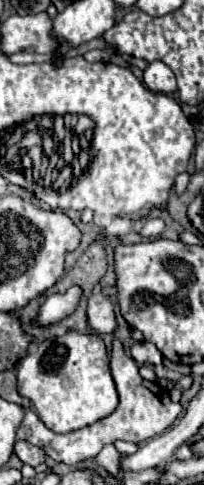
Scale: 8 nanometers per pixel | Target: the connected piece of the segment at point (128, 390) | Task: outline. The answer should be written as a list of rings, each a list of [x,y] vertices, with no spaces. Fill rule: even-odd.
[[[114,340],[110,368],[112,368],[112,376],[114,376],[114,382],[116,382],[116,388],[120,394],[120,404],[110,416],[106,416],[90,426],[84,426],[80,430],[74,430],[74,432],[56,434],[44,426],[44,422],[38,418],[38,414],[34,410],[28,410],[18,428],[18,438],[26,440],[34,446],[40,446],[50,458],[54,458],[58,462],[78,464],[82,460],[92,460],[106,444],[112,444],[116,440],[128,440],[128,442],[138,444],[138,442],[144,442],[144,440],[150,440],[150,438],[162,434],[166,428],[170,428],[174,424],[174,420],[182,412],[182,404],[174,404],[170,400],[168,392],[164,388],[160,388],[156,382],[146,382],[140,376],[136,362],[124,354],[122,344],[118,340]]]

